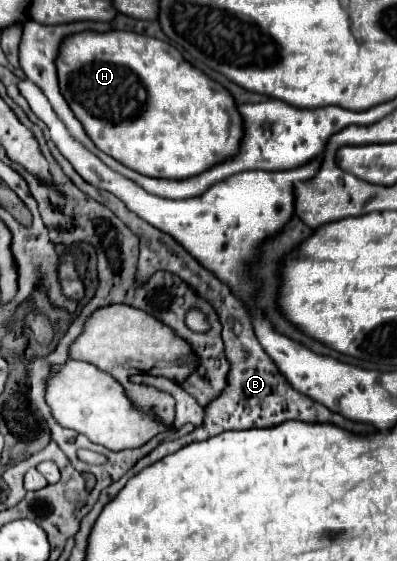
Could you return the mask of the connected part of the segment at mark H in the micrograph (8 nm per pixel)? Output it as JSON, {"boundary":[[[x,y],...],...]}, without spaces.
{"boundary":[[[86,30],[62,40],[54,64],[62,96],[98,150],[144,176],[182,180],[200,174],[238,152],[242,118],[232,96],[218,82],[190,66],[174,46],[162,40],[128,30]]]}

